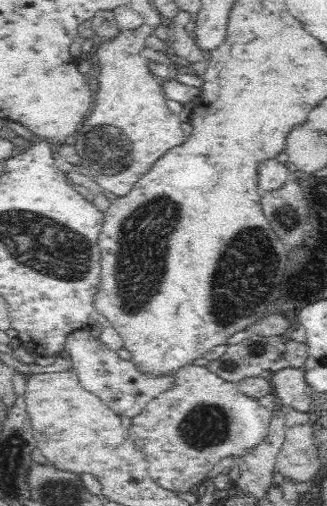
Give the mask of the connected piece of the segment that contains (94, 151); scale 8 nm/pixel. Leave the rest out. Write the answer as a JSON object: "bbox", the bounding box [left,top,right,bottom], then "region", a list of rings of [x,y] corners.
{"bbox":[72,24,187,197],"region":[[[147,24],[131,31],[120,31],[115,39],[97,42],[94,48],[97,62],[99,62],[99,76],[97,76],[97,92],[91,110],[78,124],[73,135],[72,143],[88,160],[88,172],[96,186],[101,186],[104,193],[111,193],[115,197],[126,196],[133,188],[136,180],[151,168],[151,165],[164,152],[185,142],[187,136],[181,129],[178,115],[173,113],[166,104],[167,97],[163,91],[160,79],[149,70],[149,60],[141,53],[146,49],[145,41],[154,30]]]}

